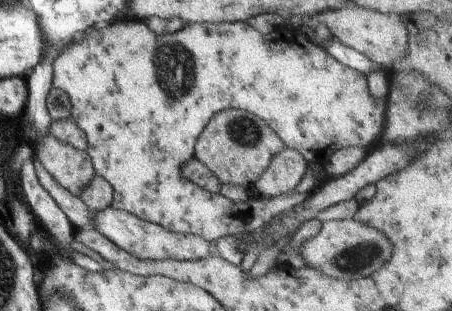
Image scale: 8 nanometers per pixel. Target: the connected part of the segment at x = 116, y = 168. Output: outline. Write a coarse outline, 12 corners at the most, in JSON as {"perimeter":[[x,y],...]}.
{"perimeter":[[124,18],[53,60],[111,204],[213,244],[239,207],[183,176],[219,110],[289,148],[383,136],[387,97],[283,26]]}

